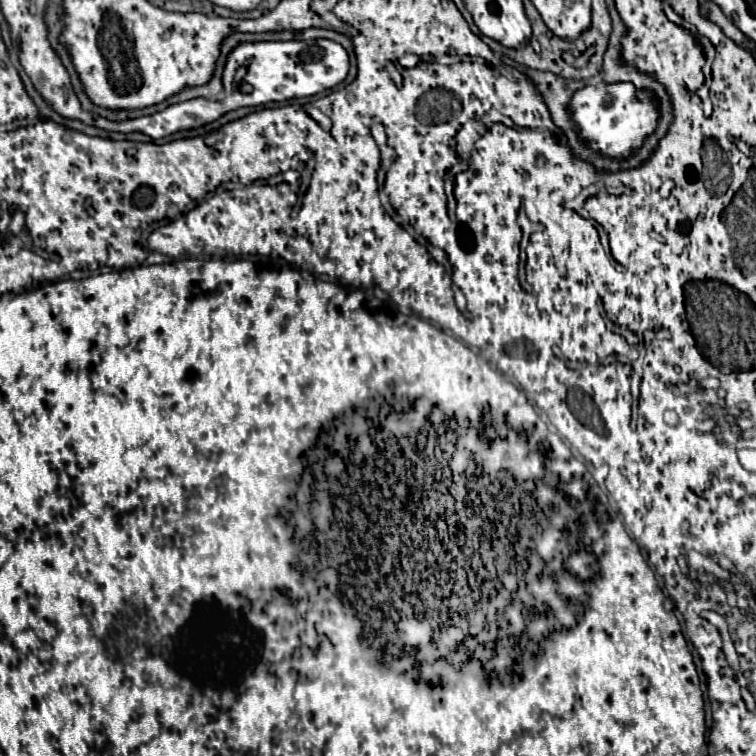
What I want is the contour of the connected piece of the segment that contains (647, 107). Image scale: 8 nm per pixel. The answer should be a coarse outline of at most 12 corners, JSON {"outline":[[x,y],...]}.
{"outline":[[588,84],[570,108],[582,140],[626,158],[658,110],[632,84]]}

